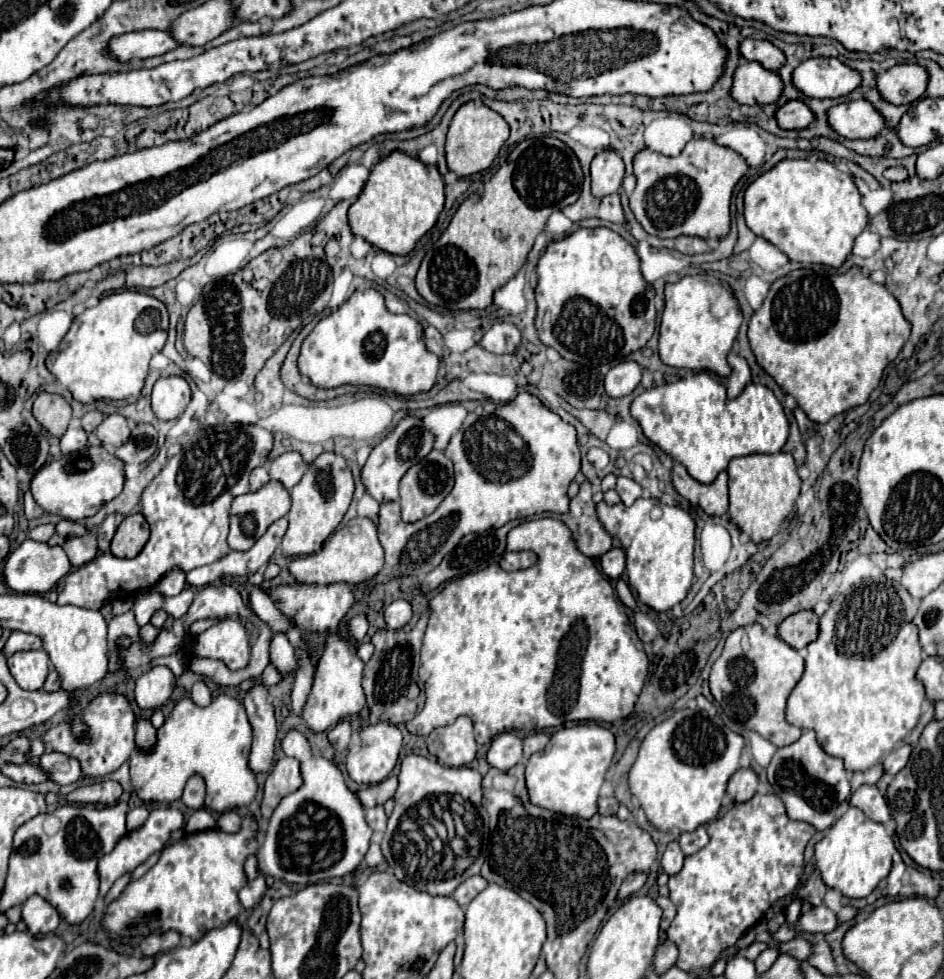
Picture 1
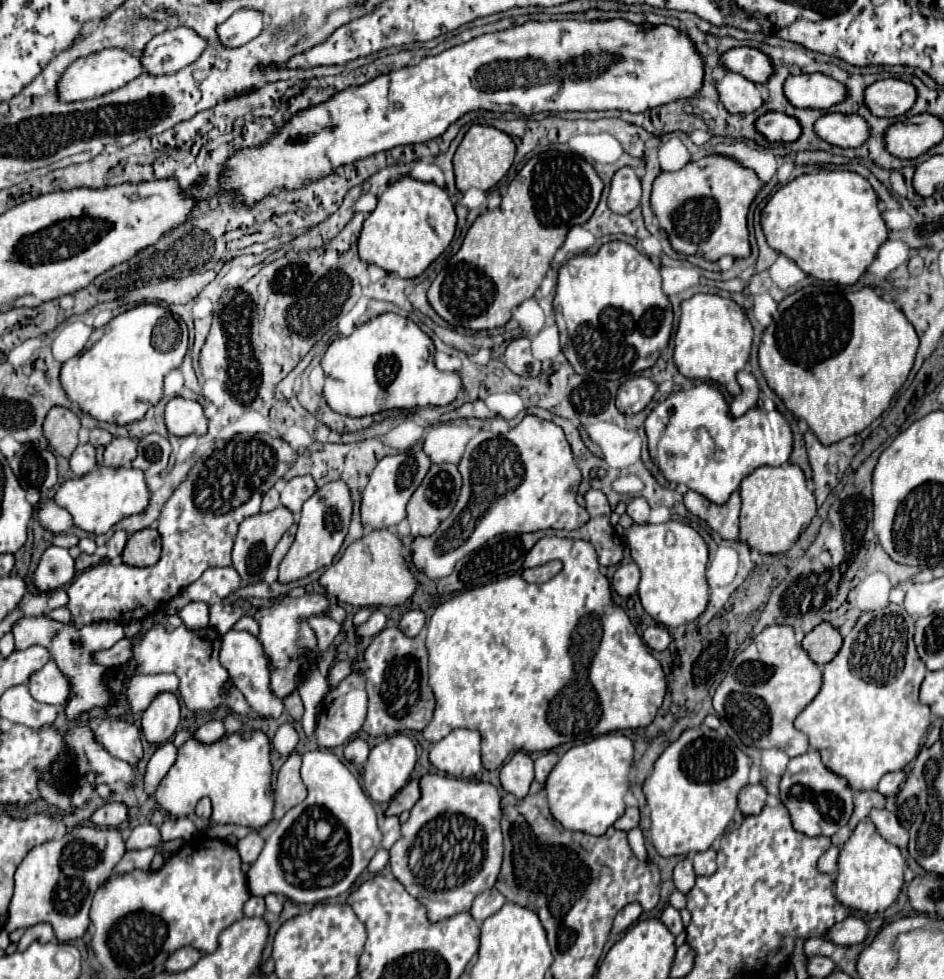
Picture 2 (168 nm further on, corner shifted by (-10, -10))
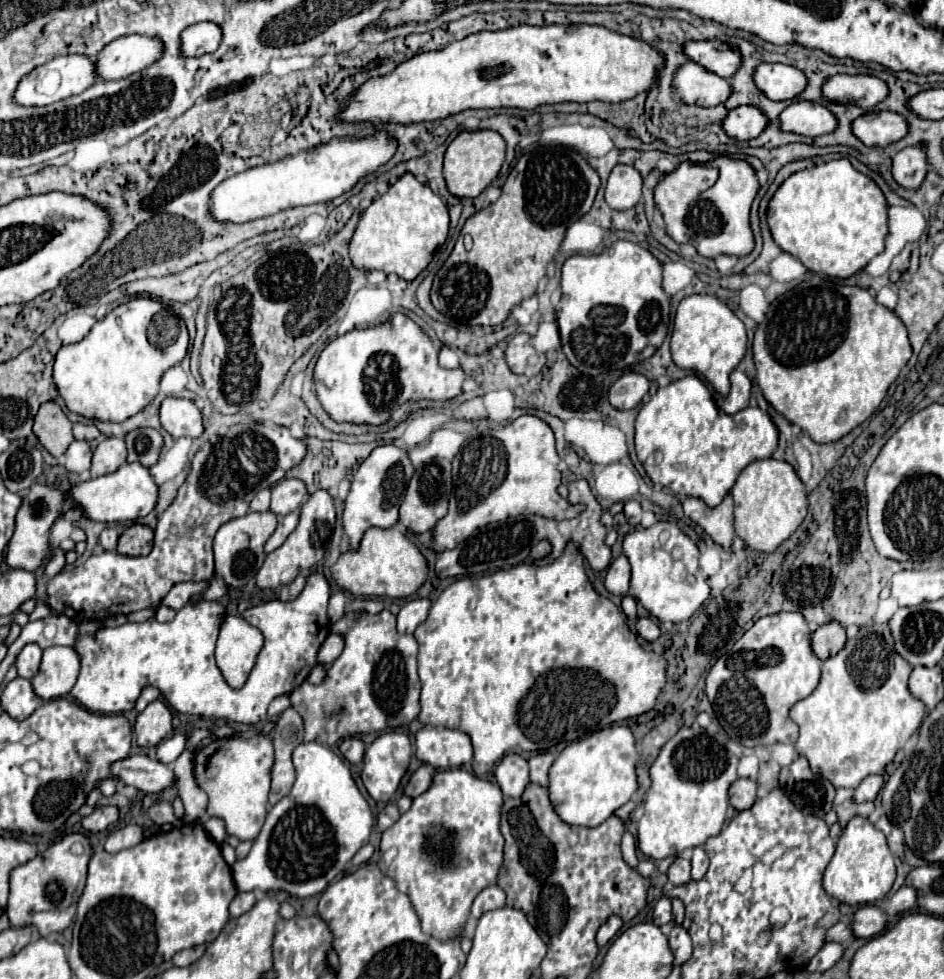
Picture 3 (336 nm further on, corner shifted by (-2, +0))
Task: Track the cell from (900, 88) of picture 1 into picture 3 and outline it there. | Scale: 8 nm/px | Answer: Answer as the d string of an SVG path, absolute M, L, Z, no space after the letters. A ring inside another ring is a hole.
M834 75L826 81L822 93L834 103L854 103L862 109L872 109L886 99L890 89L874 75Z

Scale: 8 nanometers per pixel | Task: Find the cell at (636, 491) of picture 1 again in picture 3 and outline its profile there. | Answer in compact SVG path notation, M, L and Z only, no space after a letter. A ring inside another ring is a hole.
M636 499L626 501L626 503L624 503L624 515L626 515L628 523L630 523L632 527L636 527L636 525L640 523L640 517L642 517L642 507L640 507L640 503L638 503Z

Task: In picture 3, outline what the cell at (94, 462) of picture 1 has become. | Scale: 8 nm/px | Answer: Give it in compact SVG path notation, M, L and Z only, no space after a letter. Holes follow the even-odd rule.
M124 463L118 471L100 475L96 479L88 479L82 483L76 483L70 487L68 497L92 519L92 521L104 521L104 523L116 523L116 521L134 521L138 517L148 515L158 499L158 487L148 473L146 467L138 463Z

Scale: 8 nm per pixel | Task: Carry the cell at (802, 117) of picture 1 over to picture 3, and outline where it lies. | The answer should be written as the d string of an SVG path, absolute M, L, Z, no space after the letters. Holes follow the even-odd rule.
M744 105L730 111L730 117L726 117L726 133L730 137L736 137L738 141L750 141L758 137L768 127L768 117L762 109L754 105Z

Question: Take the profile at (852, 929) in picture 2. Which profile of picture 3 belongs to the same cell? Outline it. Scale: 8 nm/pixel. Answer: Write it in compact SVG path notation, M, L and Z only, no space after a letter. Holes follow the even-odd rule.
M866 905L866 907L860 907L856 913L854 913L854 919L852 919L852 933L854 937L864 937L864 939L870 939L874 935L878 935L886 925L886 915L880 907L876 905Z

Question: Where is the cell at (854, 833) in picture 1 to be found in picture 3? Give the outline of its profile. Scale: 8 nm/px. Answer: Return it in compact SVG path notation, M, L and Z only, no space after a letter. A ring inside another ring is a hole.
M852 817L838 839L836 853L824 871L824 889L838 903L846 905L872 905L886 897L896 879L894 855L886 845L882 831L864 817Z

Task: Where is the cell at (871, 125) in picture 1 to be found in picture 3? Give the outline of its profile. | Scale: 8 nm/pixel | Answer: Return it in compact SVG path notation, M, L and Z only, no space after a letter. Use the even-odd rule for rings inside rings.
M798 101L782 111L780 125L784 131L792 131L806 137L818 137L832 133L838 127L838 119L824 105Z

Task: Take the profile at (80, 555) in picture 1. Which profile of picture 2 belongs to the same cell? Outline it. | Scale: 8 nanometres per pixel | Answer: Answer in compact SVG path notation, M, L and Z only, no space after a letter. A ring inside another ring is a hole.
M82 553L82 555L76 559L76 569L78 569L78 573L82 573L82 571L86 571L86 569L90 569L90 567L98 565L98 563L100 563L100 557Z

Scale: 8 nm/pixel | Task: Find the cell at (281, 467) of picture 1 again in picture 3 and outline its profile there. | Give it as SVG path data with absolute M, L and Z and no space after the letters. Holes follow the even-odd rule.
M280 479L272 487L272 505L270 511L276 515L286 515L300 507L302 499L306 497L306 485L300 479Z

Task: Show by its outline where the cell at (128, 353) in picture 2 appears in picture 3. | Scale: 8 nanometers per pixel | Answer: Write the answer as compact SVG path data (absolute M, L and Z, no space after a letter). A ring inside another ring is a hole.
M136 297L96 321L82 341L60 347L54 361L54 383L70 411L100 421L124 421L156 397L162 373L178 365L186 349L188 331L184 321L160 301Z

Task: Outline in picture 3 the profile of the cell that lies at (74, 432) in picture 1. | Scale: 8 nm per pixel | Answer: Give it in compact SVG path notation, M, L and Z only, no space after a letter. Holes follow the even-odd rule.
M74 441L64 453L64 467L74 473L90 469L90 461L92 461L92 449L88 441Z

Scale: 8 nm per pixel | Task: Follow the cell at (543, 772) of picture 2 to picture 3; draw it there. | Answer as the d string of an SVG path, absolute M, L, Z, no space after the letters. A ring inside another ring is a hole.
M536 753L536 755L532 755L528 759L528 763L530 763L530 781L546 787L548 785L548 769L550 769L552 761L554 761L552 753Z

